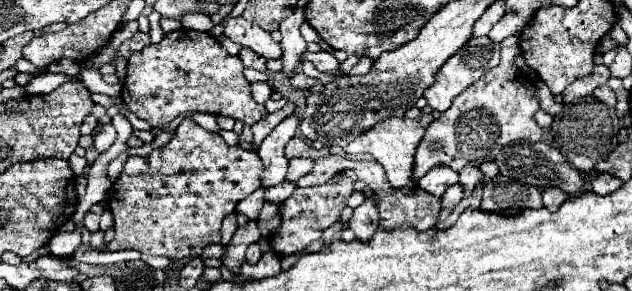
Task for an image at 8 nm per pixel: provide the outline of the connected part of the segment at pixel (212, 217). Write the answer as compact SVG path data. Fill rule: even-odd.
M184 119L176 127L176 135L168 145L154 149L150 155L128 157L122 175L108 191L108 207L114 215L116 231L108 249L136 249L140 253L172 259L200 257L208 245L220 243L222 219L236 209L238 201L260 187L260 171L264 171L264 163L260 163L258 153L230 147L218 133L202 129L192 119Z

